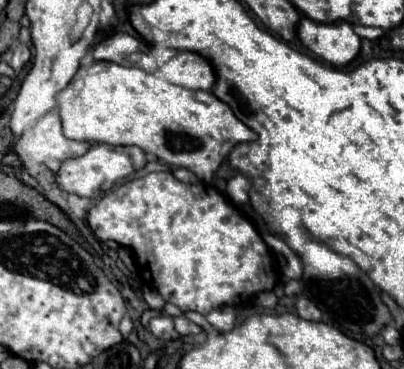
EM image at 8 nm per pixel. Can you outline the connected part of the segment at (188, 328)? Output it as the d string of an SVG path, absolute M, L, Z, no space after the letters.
M178 316L174 318L174 326L176 326L176 332L180 336L190 336L190 334L198 334L202 332L202 328L198 328L194 322L190 322L186 316Z

